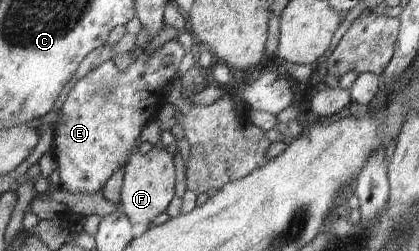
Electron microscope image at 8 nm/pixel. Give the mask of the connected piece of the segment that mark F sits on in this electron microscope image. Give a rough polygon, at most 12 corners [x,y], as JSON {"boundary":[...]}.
{"boundary":[[139,148],[120,178],[120,209],[149,224],[175,196],[174,156]]}

